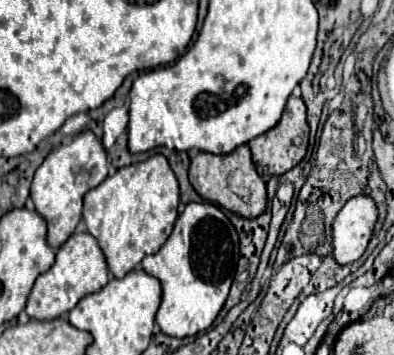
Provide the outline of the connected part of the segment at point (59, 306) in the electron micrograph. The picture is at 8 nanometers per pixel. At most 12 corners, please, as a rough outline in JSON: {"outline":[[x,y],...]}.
{"outline":[[75,233],[25,311],[57,319],[109,283],[97,239]]}

